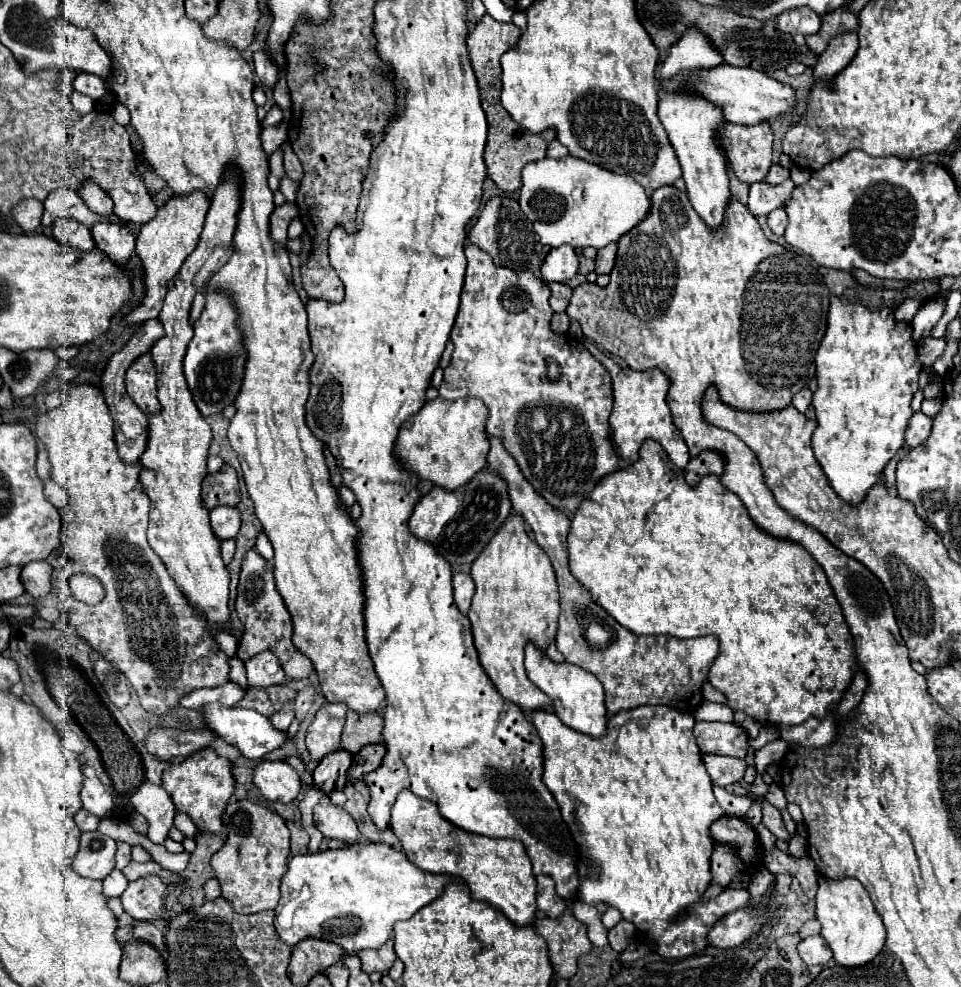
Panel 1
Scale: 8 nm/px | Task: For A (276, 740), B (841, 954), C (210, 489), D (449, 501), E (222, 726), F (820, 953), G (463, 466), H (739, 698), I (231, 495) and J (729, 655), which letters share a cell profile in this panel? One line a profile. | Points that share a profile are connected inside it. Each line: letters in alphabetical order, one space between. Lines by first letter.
A E
B
C I
D
F
G
H J

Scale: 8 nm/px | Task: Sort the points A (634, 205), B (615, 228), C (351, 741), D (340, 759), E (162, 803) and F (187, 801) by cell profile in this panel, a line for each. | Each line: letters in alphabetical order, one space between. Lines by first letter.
A B
C
D
E
F

